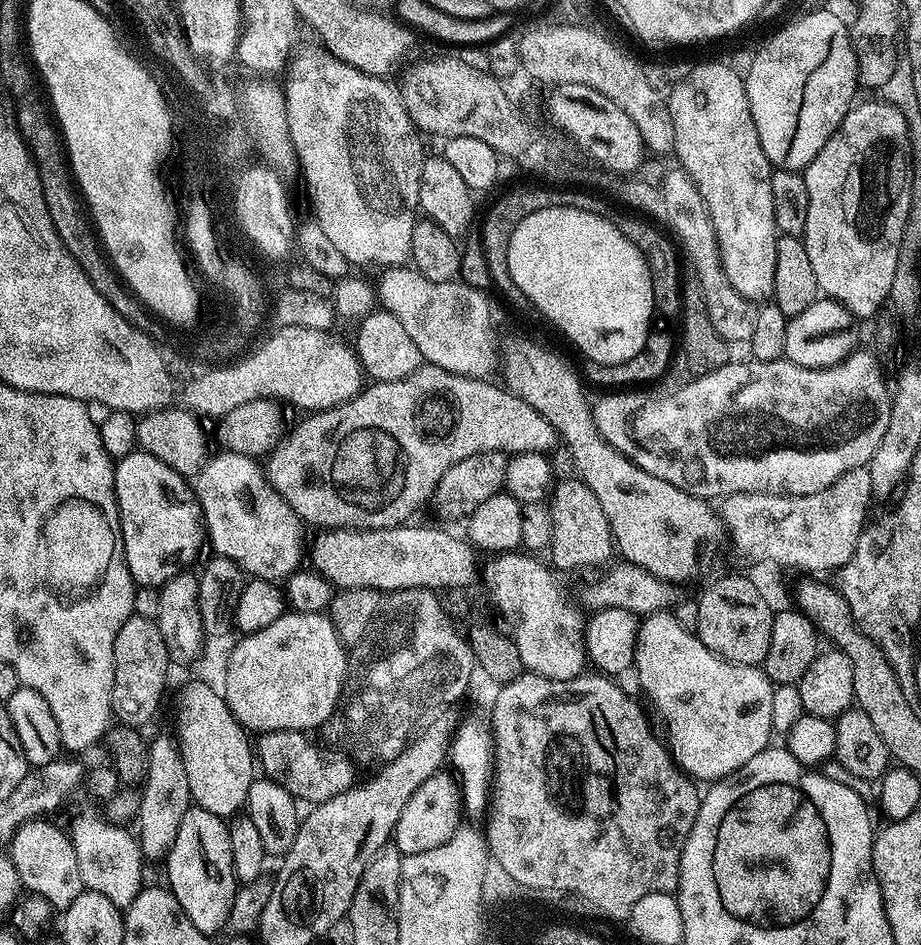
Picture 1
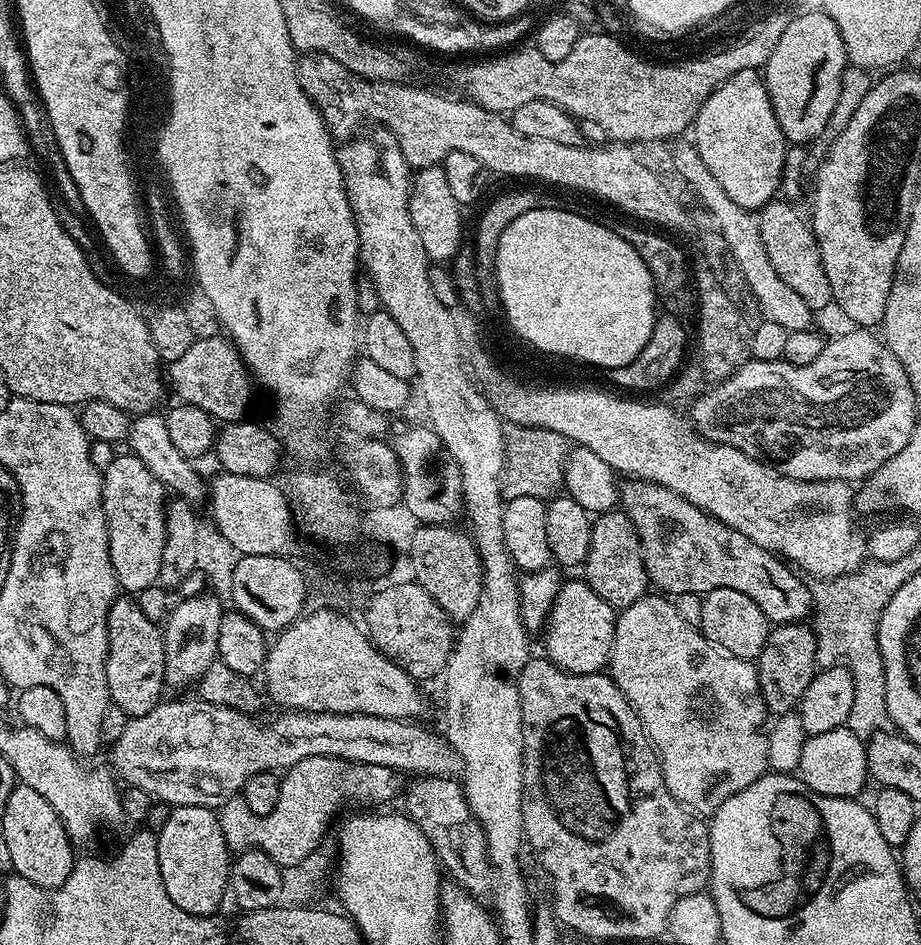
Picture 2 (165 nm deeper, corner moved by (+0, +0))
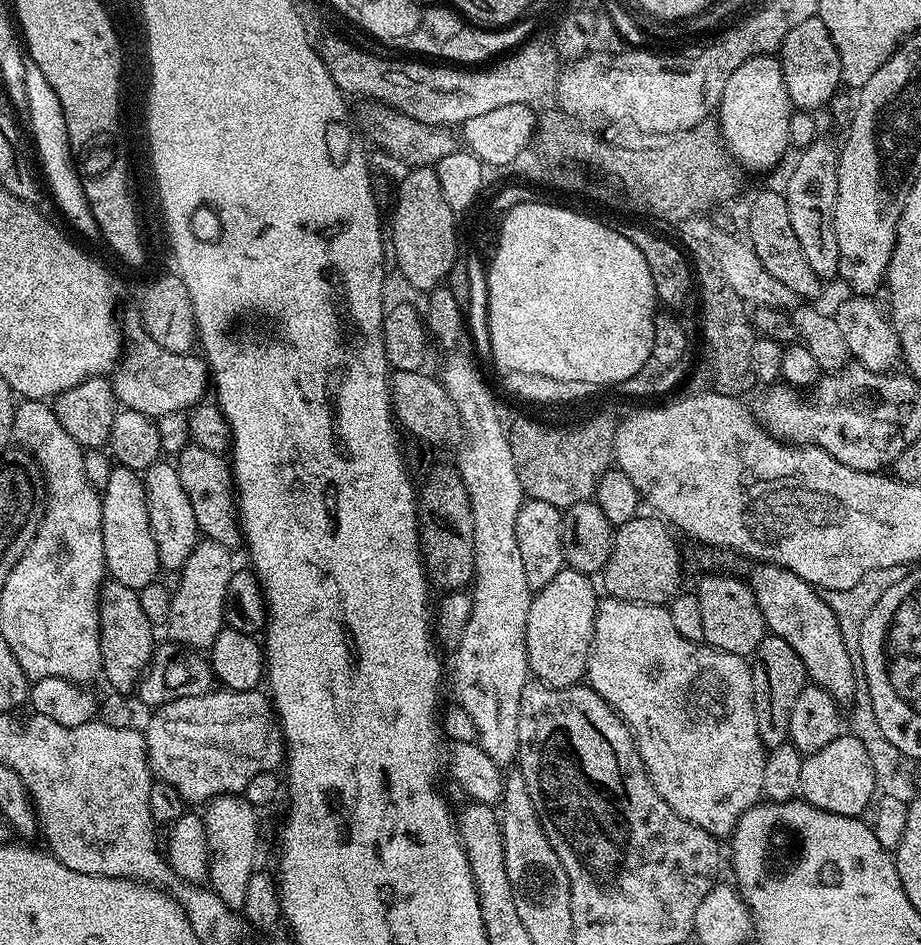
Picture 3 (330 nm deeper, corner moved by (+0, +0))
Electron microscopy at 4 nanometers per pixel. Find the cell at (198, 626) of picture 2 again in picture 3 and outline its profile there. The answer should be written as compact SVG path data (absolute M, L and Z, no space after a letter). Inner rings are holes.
M204 538L194 546L190 558L179 568L181 581L170 602L170 618L166 625L171 639L175 643L193 650L211 649L214 638L218 638L220 629L225 627L224 603L226 586L234 571L233 553L226 546Z

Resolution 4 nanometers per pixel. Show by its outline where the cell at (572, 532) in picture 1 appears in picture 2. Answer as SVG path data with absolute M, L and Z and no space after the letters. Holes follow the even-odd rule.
M623 510L599 513L593 519L588 557L582 565L583 579L598 594L598 598L610 602L614 609L634 606L649 591L648 575L644 565L644 551L638 534Z

